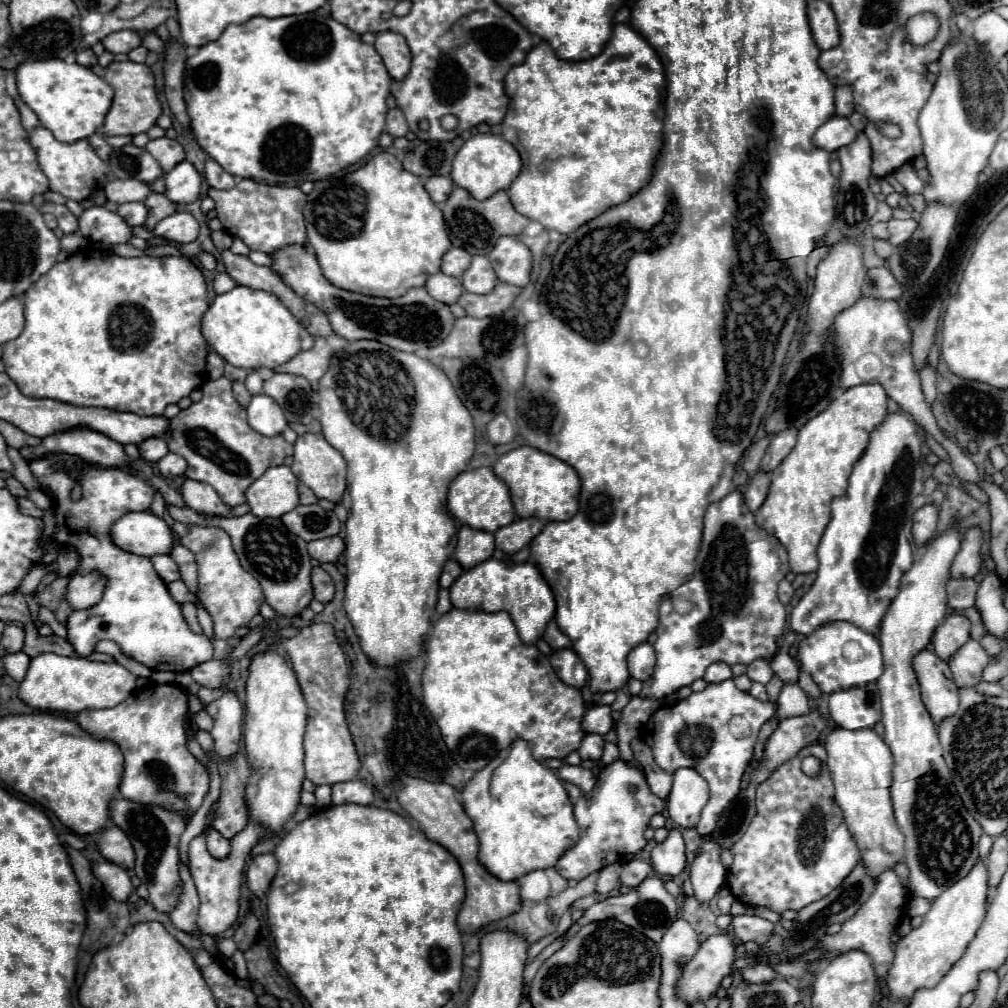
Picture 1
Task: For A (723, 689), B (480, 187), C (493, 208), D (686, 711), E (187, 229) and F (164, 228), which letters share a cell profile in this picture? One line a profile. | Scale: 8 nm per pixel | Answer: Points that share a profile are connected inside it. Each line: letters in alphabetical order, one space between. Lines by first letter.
A D
B
C
E F

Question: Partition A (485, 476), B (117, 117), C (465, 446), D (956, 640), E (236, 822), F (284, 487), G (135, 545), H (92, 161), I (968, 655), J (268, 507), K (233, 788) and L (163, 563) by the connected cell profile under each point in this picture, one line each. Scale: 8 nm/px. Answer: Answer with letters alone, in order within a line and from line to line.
A
B
C
D
E K
F J
G
H
I
L

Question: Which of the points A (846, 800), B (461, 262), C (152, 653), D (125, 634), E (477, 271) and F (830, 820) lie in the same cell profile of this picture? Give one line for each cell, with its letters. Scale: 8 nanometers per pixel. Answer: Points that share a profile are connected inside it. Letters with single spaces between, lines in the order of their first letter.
A
B
C D
E
F

